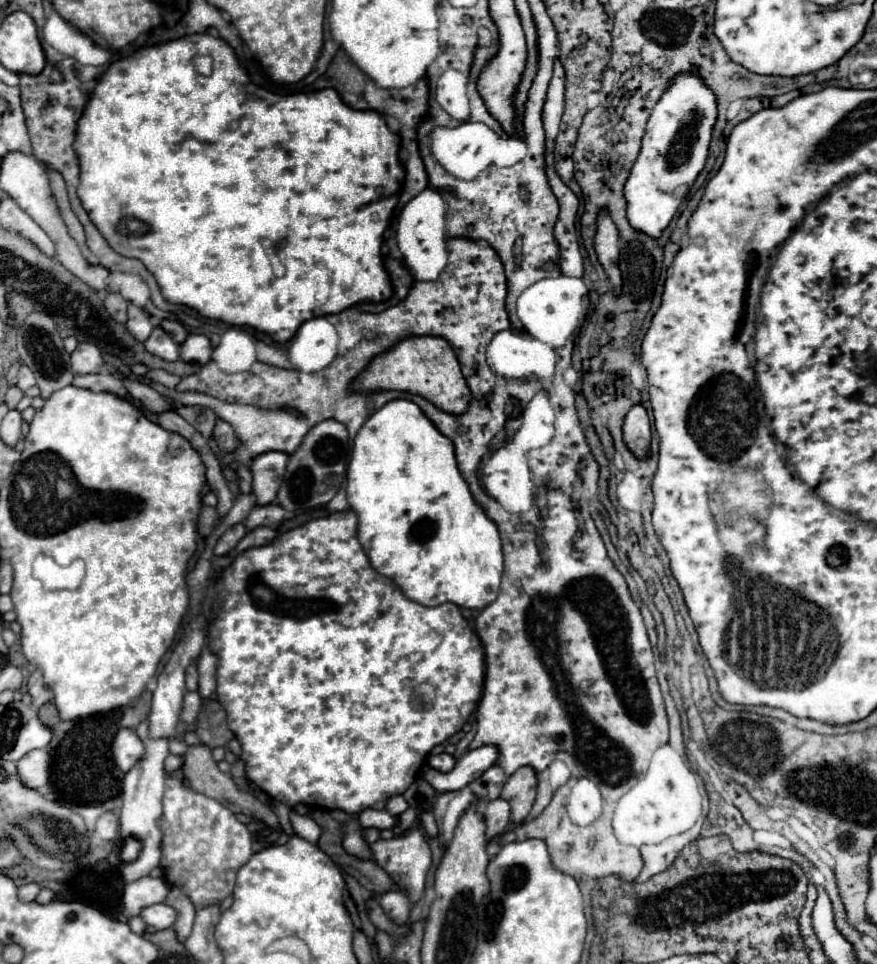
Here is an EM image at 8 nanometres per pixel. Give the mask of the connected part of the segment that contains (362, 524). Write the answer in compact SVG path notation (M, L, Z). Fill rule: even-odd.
M396 399L396 401L386 403L380 411L376 411L362 425L362 429L358 431L358 435L354 439L354 451L352 451L352 459L350 459L346 477L348 477L346 497L348 497L350 507L358 515L358 539L360 539L366 555L370 557L372 565L376 567L376 571L380 571L382 575L386 575L394 583L398 583L400 589L404 591L404 595L408 595L410 599L414 599L414 601L418 601L422 605L454 603L454 605L464 607L464 609L484 609L486 605L490 605L498 597L500 577L502 577L502 569L504 569L502 567L502 545L500 545L498 527L486 517L486 513L482 511L482 507L470 495L470 489L468 489L464 477L458 471L458 465L456 465L456 459L454 459L452 441L446 439L444 435L440 435L440 431L436 431L436 427L432 427L432 421L420 411L420 407L416 407L412 401Z

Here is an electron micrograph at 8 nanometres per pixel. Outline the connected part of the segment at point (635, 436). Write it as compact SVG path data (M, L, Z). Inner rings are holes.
M634 405L628 411L628 415L624 419L622 433L624 433L624 443L630 449L630 453L636 459L646 459L648 457L646 453L650 451L652 433L650 433L648 413L646 413L646 409L642 405Z

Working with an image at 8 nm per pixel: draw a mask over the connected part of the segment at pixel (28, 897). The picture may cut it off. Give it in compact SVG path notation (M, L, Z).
M38 883L22 885L22 887L18 889L18 899L20 899L20 901L24 901L24 903L34 901L34 899L36 899L36 895L38 895L38 891L40 891L40 885L38 885Z

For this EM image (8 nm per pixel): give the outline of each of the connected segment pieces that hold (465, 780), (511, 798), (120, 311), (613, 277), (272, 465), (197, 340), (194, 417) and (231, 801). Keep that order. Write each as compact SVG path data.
M480 747L480 749L464 753L456 761L456 765L454 765L454 769L450 773L430 769L426 773L426 781L438 793L460 791L462 787L472 783L472 779L478 779L488 767L492 767L496 763L496 759L498 759L498 751L494 747Z
M520 767L502 787L500 797L510 803L510 819L520 825L536 799L536 771L532 767Z
M108 293L104 299L104 305L106 305L106 311L112 315L112 319L116 319L118 323L126 323L128 301L120 293Z
M602 209L596 219L596 237L594 237L594 249L598 253L598 261L602 263L604 271L608 273L608 279L616 287L616 293L620 291L620 269L618 269L618 229L614 221L610 219L608 211Z
M270 451L254 457L252 461L252 495L258 505L270 505L276 499L276 491L284 477L284 467L288 463L288 455L280 451Z
M188 335L186 341L180 345L180 359L206 365L212 357L212 345L206 335Z
M176 407L178 415L184 417L196 431L200 431L206 439L212 437L214 433L214 425L216 425L216 415L206 409L206 407Z
M194 745L194 747L190 747L188 753L186 753L182 759L184 759L184 765L182 765L184 777L186 777L186 781L190 783L190 787L192 787L194 791L200 791L202 795L208 795L208 797L212 797L212 799L224 803L224 805L226 805L230 811L234 811L234 813L244 813L244 815L248 815L252 821L264 823L264 825L266 825L268 829L272 829L272 831L282 831L280 821L278 821L276 813L272 811L272 807L270 807L268 803L260 801L252 791L240 789L240 787L232 781L230 775L222 773L222 771L218 769L216 761L212 759L212 753L210 753L210 749L208 749L206 745Z

